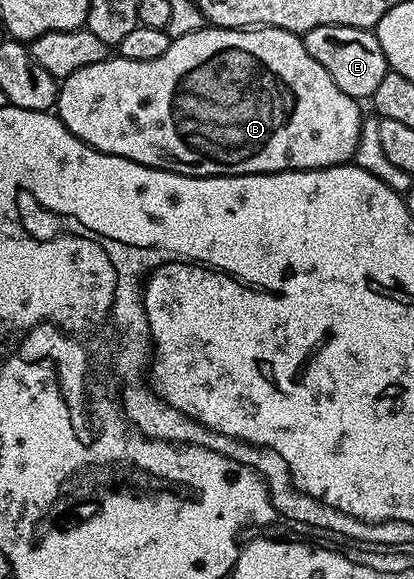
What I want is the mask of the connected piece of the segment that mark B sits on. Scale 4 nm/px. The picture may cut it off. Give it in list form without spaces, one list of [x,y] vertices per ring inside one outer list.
[[[204,26],[195,33],[172,40],[169,50],[165,50],[161,58],[149,58],[149,62],[133,62],[115,54],[101,62],[93,62],[93,66],[81,66],[81,70],[73,70],[73,74],[62,77],[54,111],[59,121],[77,138],[81,138],[81,142],[110,156],[129,158],[138,164],[164,168],[167,172],[176,172],[182,176],[256,176],[262,172],[308,172],[311,168],[328,168],[348,163],[359,149],[359,134],[365,123],[365,117],[359,108],[362,108],[360,101],[345,94],[345,90],[341,90],[341,86],[337,86],[337,82],[329,78],[325,66],[321,66],[321,62],[317,62],[317,58],[313,58],[309,50],[305,50],[300,33],[266,26]]]

